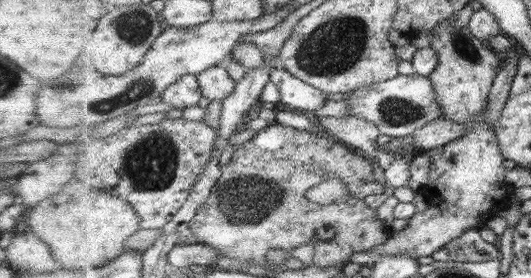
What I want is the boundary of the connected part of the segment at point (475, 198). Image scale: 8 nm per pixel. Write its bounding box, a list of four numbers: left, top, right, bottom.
[370,19,515,257]

